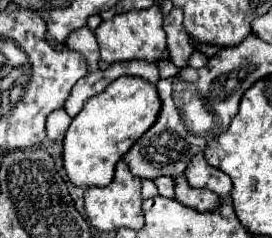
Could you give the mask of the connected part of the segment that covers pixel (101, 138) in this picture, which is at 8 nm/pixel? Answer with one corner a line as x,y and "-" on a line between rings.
118,77
100,95
92,97
72,119
64,137
64,167
70,181
82,189
108,185
122,155
154,125
162,101
158,89
140,77

